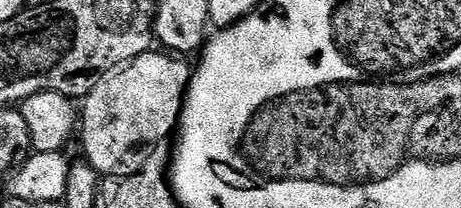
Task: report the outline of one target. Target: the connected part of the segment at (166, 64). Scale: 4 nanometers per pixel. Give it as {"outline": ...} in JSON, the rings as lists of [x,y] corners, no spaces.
{"outline":[[[150,51],[142,57],[136,57],[128,65],[116,70],[112,75],[106,76],[83,99],[83,133],[85,129],[85,153],[84,160],[97,170],[101,175],[113,175],[121,165],[121,160],[132,149],[140,145],[152,147],[164,142],[165,137],[174,136],[181,119],[181,107],[185,104],[185,95],[191,80],[191,65],[188,60],[178,59],[164,52]]]}

